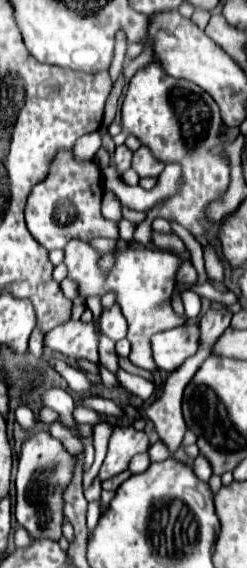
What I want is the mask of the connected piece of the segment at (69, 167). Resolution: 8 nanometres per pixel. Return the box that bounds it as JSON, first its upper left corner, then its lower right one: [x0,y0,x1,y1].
[26,152,118,250]

